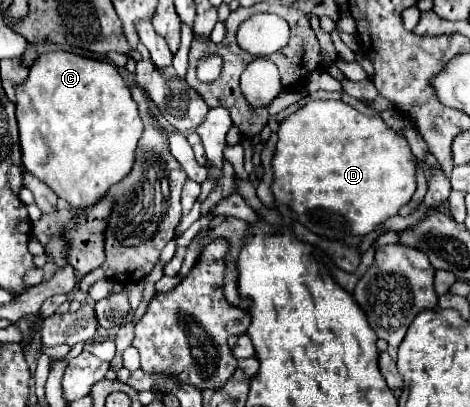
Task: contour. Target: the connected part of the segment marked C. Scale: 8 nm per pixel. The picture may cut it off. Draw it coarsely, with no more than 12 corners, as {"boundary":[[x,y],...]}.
{"boundary":[[38,56],[16,86],[24,168],[72,208],[132,170],[116,66]]}

